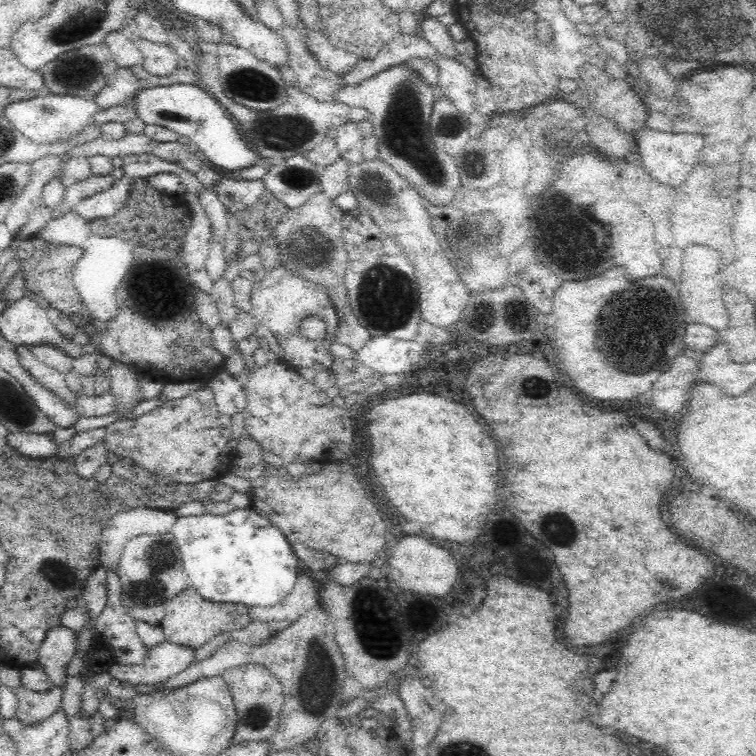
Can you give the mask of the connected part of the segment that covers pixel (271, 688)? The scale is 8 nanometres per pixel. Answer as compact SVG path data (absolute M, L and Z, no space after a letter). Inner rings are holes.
M243 662L236 668L226 669L221 676L228 683L236 708L236 734L231 745L266 740L276 730L279 714L284 702L284 691L280 681L261 664Z

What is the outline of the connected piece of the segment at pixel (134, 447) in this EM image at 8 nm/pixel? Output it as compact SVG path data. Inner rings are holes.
M210 388L198 390L180 400L170 400L144 416L116 420L104 429L106 452L117 455L120 460L130 459L152 474L168 476L171 483L192 485L218 479L234 468L234 450L226 446L230 440L230 416L218 412ZM162 470L170 474L162 474Z

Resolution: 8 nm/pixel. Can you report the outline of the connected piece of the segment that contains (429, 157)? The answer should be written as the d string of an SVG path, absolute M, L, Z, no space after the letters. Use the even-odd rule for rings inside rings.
M400 65L356 86L338 88L333 100L349 107L365 108L370 114L373 135L378 139L379 159L390 166L398 176L406 179L423 198L436 206L448 206L461 185L461 176L455 157L442 152L431 139L430 124L433 113L433 90L408 67Z

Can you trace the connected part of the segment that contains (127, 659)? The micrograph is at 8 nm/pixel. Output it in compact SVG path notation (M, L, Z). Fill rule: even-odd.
M107 571L106 588L108 589L108 600L102 613L94 622L94 629L99 638L105 638L111 646L113 658L119 665L141 665L148 654L149 647L142 642L137 633L135 620L130 617L121 601L121 582L119 575L114 571Z

